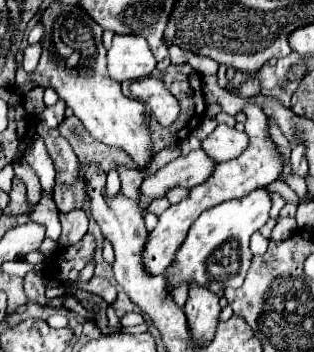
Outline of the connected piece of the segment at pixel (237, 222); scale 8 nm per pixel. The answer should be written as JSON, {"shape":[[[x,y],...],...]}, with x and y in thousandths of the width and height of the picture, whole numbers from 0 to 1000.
{"shape":[[[850,528],[806,540],[774,563],[723,568],[697,585],[678,585],[672,597],[653,597],[608,642],[583,699],[570,705],[564,733],[525,773],[538,818],[570,807],[576,795],[602,801],[615,790],[640,813],[659,813],[691,835],[710,830],[723,813],[761,818],[799,750],[793,676],[857,625],[857,597],[863,597],[863,545],[850,540]]]}

